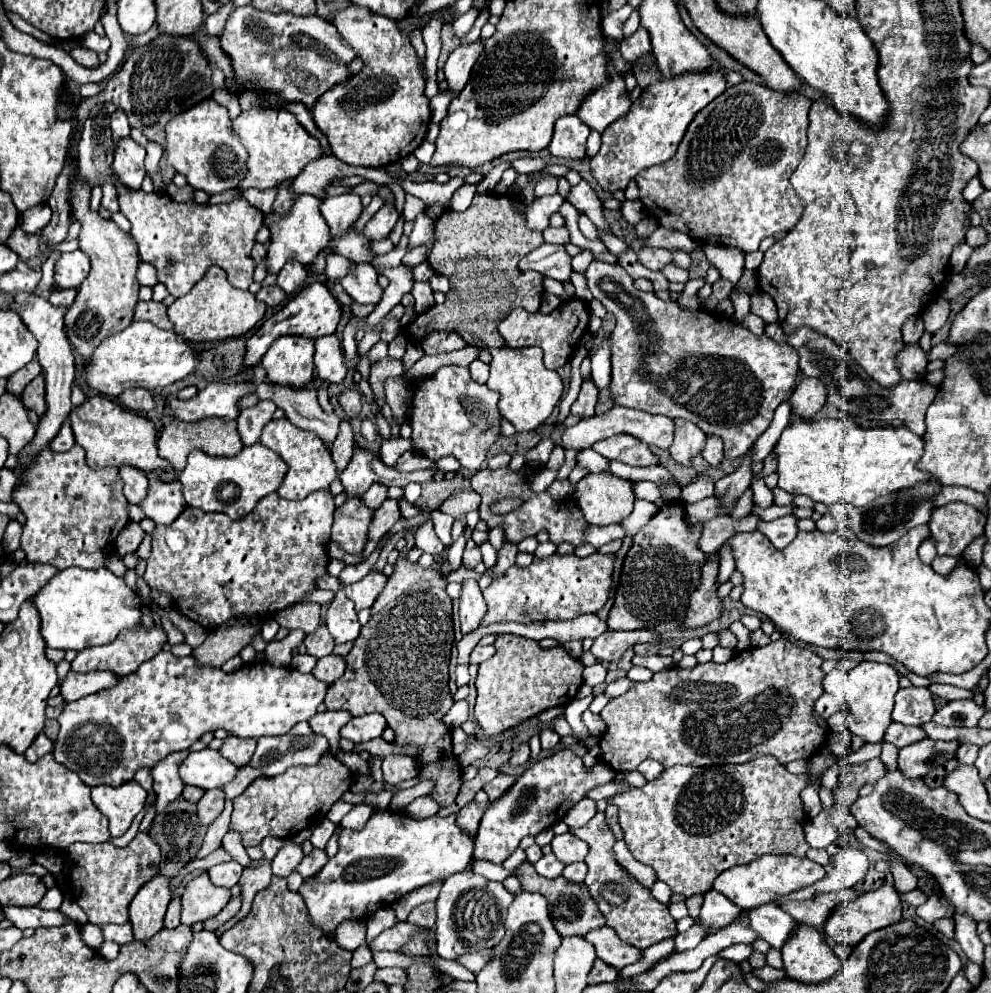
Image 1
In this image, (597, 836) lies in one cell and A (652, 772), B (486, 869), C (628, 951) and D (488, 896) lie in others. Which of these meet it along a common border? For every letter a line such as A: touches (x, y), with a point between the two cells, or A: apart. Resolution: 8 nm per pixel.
A: apart
B: apart
C: touches (622, 938)
D: apart

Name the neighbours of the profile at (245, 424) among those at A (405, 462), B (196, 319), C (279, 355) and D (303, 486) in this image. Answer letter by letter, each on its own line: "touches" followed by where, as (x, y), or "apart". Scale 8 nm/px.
A: apart
B: apart
C: apart
D: touches (262, 429)

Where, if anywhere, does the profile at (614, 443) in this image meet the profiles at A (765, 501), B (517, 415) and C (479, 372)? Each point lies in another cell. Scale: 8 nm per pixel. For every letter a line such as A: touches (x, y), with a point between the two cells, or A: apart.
A: apart
B: apart
C: apart

